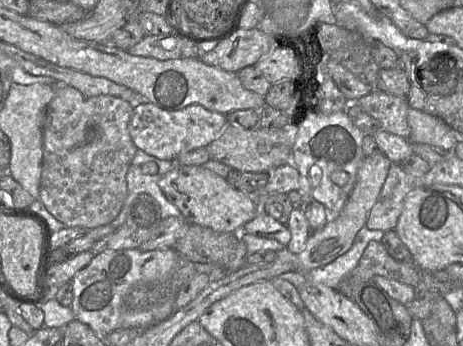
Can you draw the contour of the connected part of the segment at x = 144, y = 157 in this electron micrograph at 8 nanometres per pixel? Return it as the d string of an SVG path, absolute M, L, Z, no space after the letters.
M137 149L126 174L127 197L118 217L112 222L115 223L115 229L124 223L131 204L140 193L147 193L157 201L161 208L163 219L183 217L181 211L167 200L158 185L161 177L176 165L175 160L161 160Z

